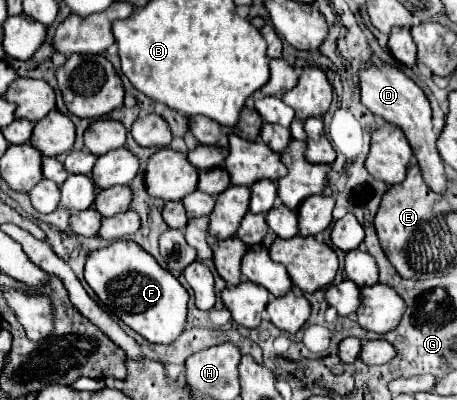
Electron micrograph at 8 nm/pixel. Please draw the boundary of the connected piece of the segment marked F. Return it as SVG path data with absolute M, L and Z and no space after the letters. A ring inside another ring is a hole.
M118 240L106 248L90 252L84 266L84 280L110 314L120 318L148 342L172 344L184 332L190 294L168 270L136 246L136 242Z

